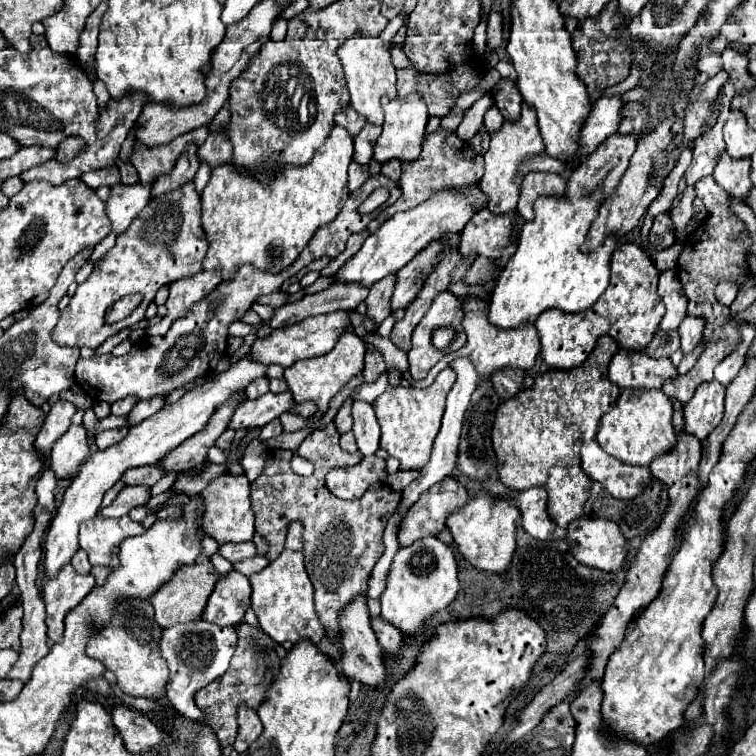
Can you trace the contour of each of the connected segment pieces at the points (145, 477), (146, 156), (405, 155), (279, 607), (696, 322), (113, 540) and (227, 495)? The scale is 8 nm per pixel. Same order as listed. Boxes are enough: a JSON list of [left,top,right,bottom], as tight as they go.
[[121,465,163,487],[131,125,209,185],[373,95,427,165],[249,521,325,643],[679,317,705,355],[79,515,143,567],[201,475,255,545]]

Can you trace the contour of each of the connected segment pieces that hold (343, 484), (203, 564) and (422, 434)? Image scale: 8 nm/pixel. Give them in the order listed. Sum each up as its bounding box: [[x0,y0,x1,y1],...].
[[325,455,387,499],[151,555,221,629],[373,367,455,471]]

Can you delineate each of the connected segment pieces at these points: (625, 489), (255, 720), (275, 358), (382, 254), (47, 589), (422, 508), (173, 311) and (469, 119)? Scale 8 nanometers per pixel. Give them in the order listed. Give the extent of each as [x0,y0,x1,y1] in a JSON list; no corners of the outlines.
[[581,441,651,499],[235,707,263,753],[251,311,351,367],[333,183,487,287],[43,565,95,643],[397,477,469,547],[147,271,221,335],[457,94,494,142]]

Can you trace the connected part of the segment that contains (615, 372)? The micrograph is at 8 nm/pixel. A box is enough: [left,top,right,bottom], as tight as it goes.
[609,349,677,389]

